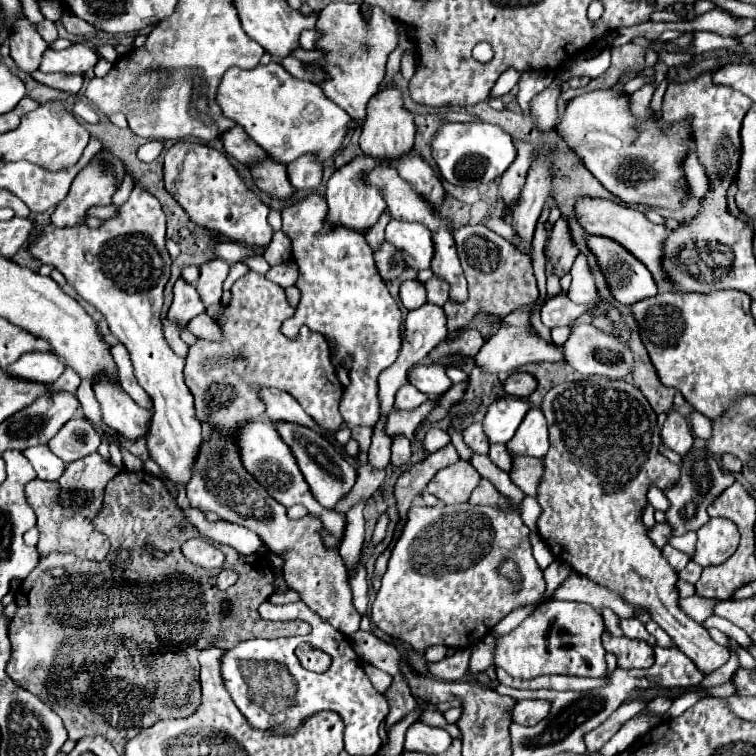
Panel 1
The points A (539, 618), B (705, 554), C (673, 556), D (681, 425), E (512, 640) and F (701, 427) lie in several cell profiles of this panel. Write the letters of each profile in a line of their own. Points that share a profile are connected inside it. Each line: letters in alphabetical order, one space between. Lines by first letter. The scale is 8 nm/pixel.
A E
B
C
D
F

